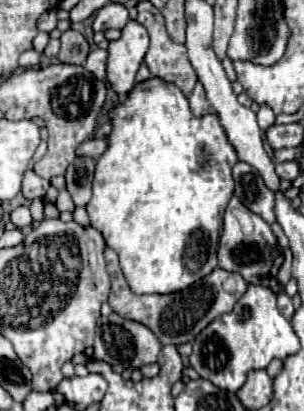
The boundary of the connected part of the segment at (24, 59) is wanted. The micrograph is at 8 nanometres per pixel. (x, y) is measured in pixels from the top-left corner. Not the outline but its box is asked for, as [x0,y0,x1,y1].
[19,49,43,67]

